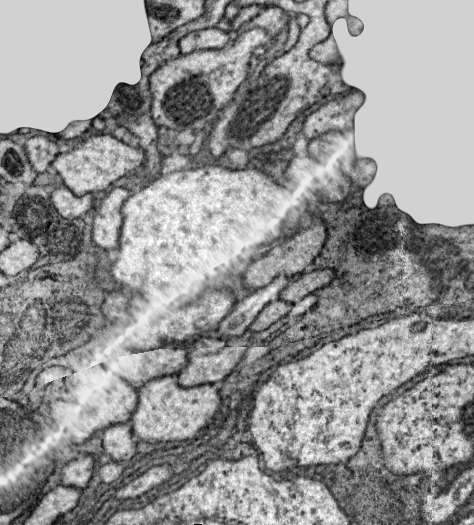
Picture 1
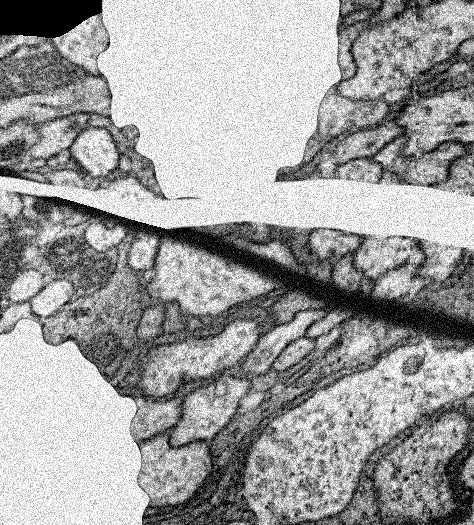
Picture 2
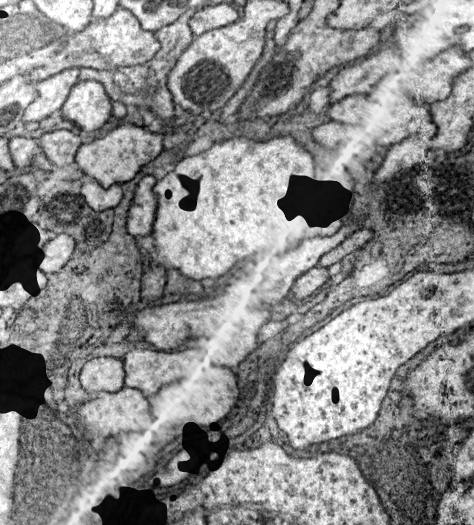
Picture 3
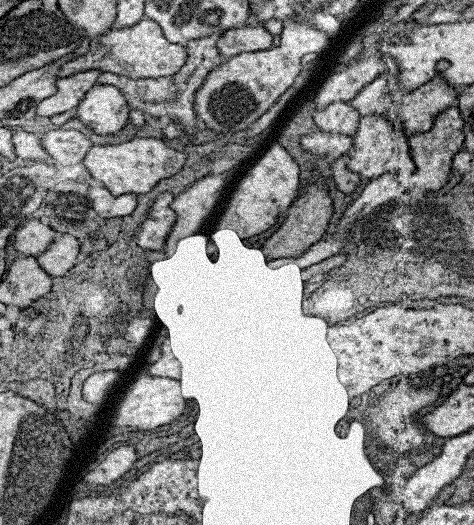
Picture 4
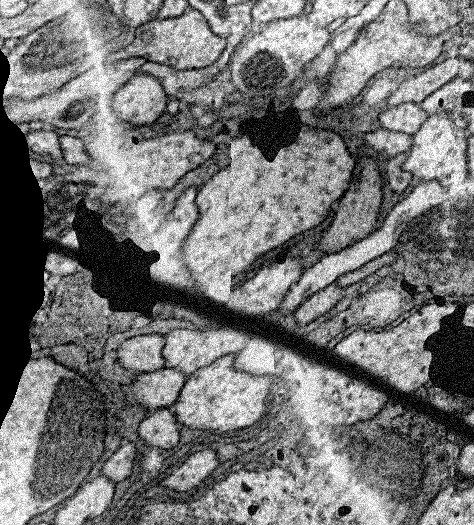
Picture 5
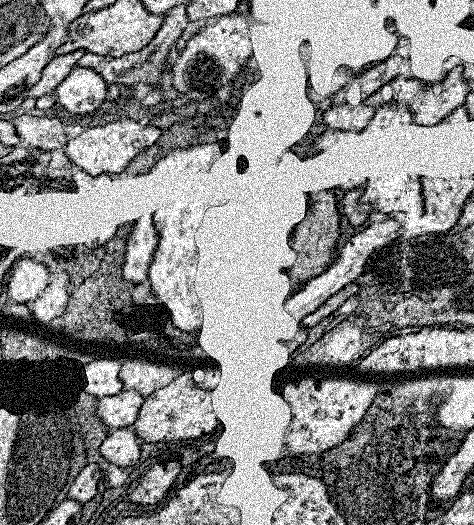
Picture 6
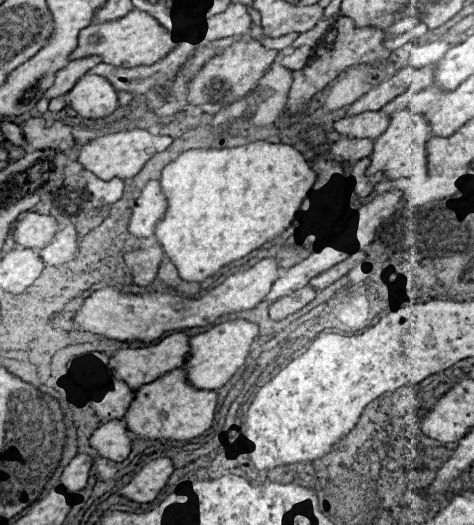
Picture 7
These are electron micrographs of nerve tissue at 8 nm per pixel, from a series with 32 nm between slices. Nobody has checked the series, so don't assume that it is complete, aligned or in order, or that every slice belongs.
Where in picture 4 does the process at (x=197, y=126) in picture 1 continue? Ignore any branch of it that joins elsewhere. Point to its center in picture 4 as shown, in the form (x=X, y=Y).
(x=238, y=93)

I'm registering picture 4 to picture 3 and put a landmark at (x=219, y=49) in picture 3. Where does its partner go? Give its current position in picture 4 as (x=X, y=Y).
(x=248, y=74)

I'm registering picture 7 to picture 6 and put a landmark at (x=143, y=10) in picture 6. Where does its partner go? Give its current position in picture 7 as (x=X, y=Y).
(x=155, y=27)

